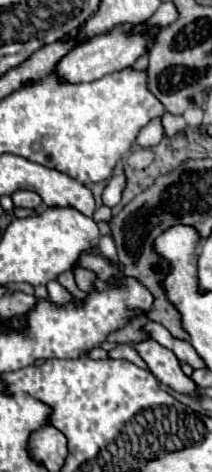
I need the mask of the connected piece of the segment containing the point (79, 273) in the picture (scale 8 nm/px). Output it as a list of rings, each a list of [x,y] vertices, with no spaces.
[[[77,267],[73,271],[73,274],[78,288],[86,293],[94,291],[93,272]]]

